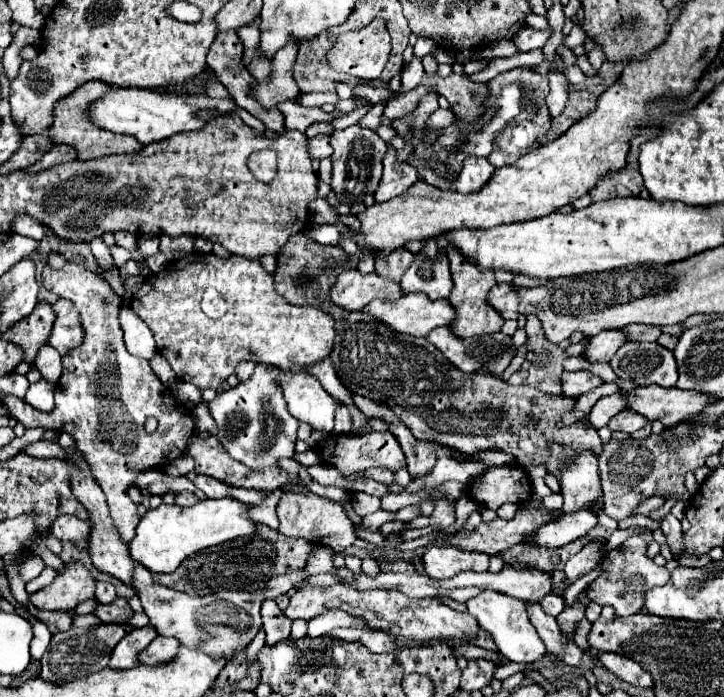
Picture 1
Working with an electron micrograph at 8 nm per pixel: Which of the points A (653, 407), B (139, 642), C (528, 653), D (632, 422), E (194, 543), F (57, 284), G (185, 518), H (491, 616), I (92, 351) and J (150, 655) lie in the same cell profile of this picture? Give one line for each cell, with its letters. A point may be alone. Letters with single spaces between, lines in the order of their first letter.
A
B
C H
D
E G
F I
J

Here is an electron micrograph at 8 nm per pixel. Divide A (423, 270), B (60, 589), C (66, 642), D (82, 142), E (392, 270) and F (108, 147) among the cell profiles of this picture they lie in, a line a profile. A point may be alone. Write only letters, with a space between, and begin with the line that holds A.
A
B
C
D F
E

